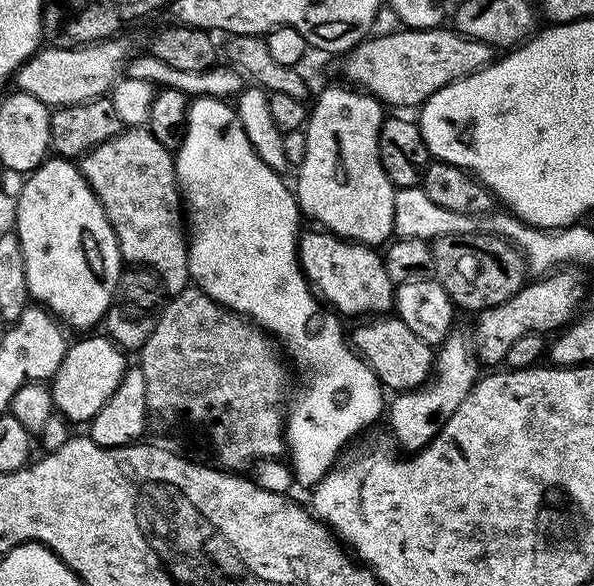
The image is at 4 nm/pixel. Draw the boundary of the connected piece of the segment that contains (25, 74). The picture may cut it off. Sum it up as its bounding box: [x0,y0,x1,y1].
[16,38,131,109]

